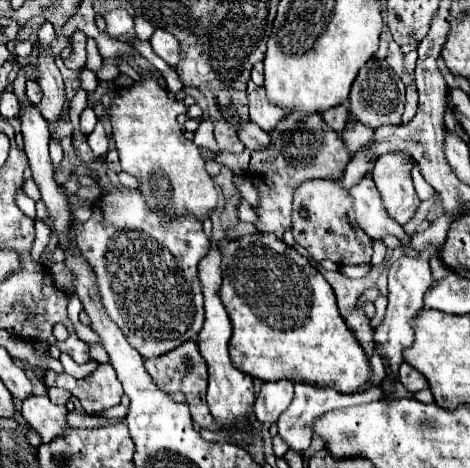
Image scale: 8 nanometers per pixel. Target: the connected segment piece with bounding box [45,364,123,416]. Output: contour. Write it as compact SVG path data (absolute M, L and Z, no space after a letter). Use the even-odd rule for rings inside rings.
M99 364L93 374L81 378L81 383L69 374L57 374L53 370L47 370L45 384L73 392L83 410L91 416L97 416L111 406L117 406L123 396L121 382L117 380L111 364Z

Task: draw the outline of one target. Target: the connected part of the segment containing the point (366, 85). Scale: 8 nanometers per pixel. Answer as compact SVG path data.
M369 60L357 74L349 94L349 112L359 122L379 122L379 124L401 124L401 114L405 108L405 86L399 74L391 68L381 66L377 60Z

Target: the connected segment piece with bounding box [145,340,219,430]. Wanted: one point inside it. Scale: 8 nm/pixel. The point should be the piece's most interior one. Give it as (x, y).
(183, 370)

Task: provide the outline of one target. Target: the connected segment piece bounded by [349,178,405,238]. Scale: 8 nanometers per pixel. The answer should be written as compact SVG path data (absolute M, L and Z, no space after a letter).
M363 178L359 184L355 184L351 190L353 196L353 210L357 224L365 234L371 238L383 238L387 234L393 234L397 238L405 238L405 232L401 224L397 224L381 204L381 196L377 192L377 186L371 178Z

